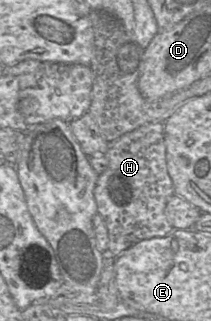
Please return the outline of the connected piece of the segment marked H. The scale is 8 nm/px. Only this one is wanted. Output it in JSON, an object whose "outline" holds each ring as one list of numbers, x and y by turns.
{"outline":[[164,123,144,124,122,135,110,143,105,155,108,158,108,167,98,177,94,198,97,204,97,213,102,216,108,229,108,254,118,257,142,240,165,237,174,230,165,215,166,204,169,198,175,194,175,189,167,170]]}

